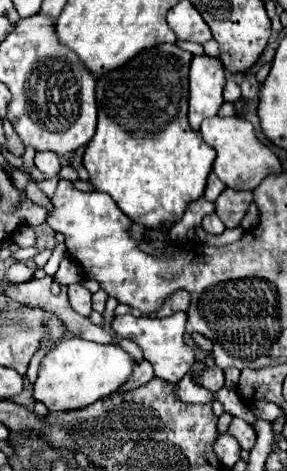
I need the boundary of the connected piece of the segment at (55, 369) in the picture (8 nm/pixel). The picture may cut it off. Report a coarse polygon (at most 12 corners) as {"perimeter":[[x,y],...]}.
{"perimeter":[[62,339],[40,361],[34,399],[82,409],[134,371],[120,345]]}

